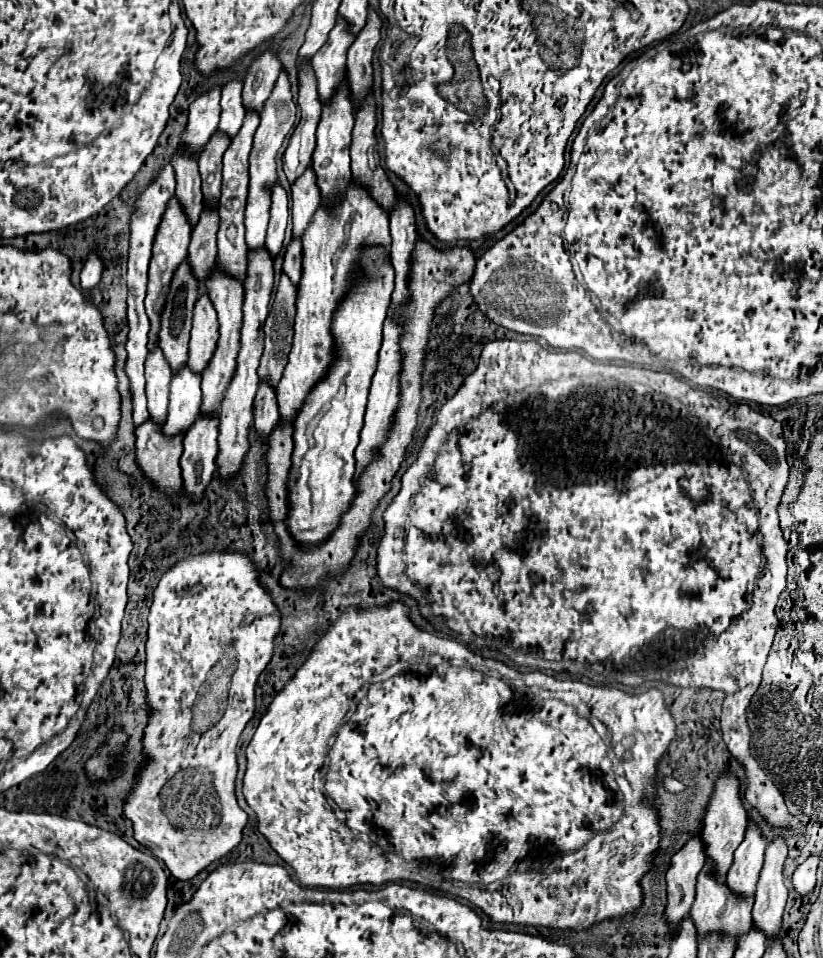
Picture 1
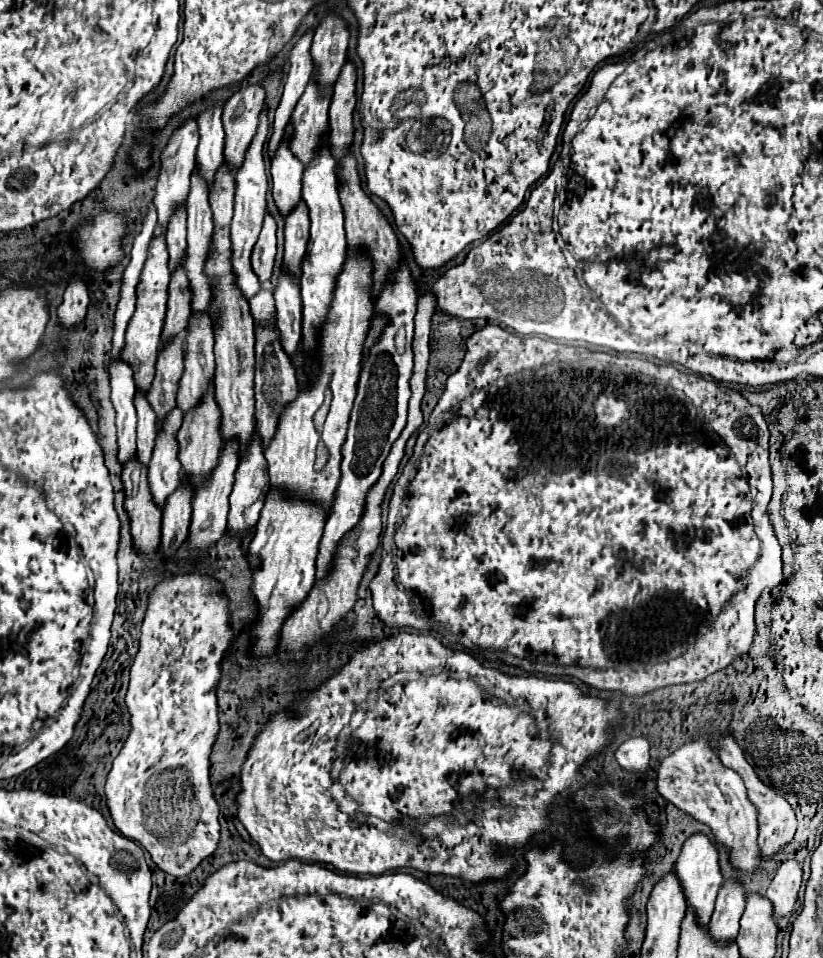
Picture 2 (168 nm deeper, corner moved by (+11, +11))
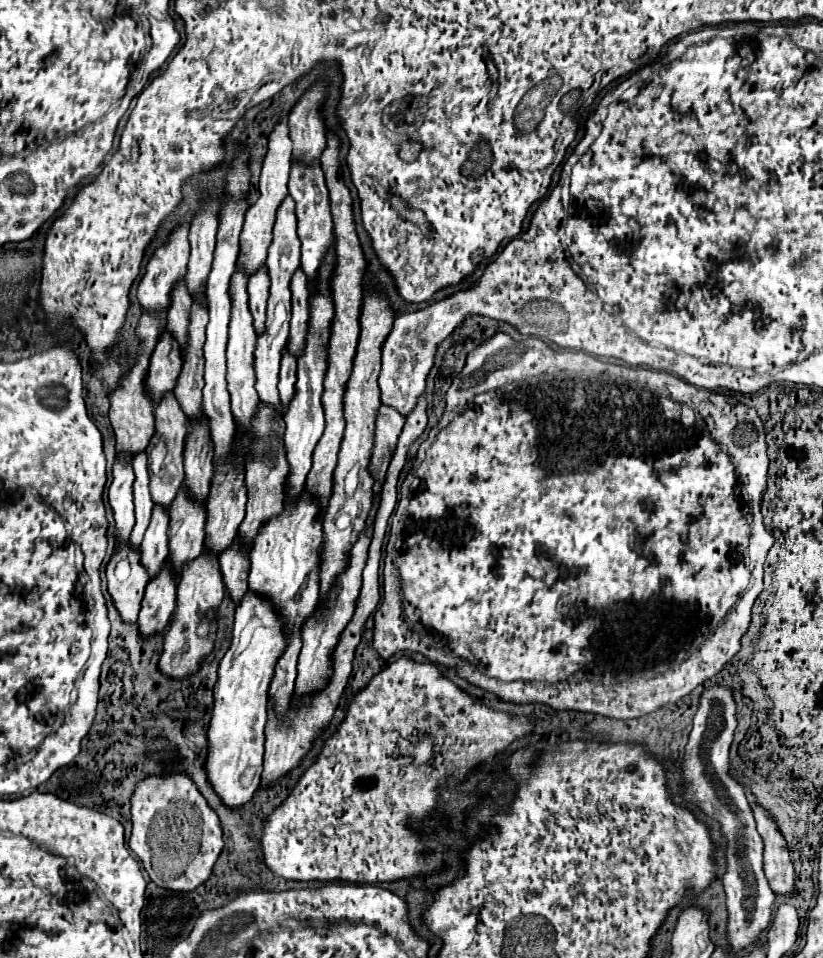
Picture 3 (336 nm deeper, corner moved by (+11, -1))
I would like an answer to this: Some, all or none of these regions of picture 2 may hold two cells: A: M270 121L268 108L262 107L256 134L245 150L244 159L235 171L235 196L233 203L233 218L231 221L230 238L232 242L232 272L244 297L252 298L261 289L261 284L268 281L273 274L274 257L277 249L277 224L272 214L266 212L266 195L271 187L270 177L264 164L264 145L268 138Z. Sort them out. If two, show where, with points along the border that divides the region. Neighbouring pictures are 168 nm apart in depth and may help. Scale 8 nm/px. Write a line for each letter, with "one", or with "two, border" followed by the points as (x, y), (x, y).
A: two, border (266, 213), (250, 254), (251, 267), (261, 283)

